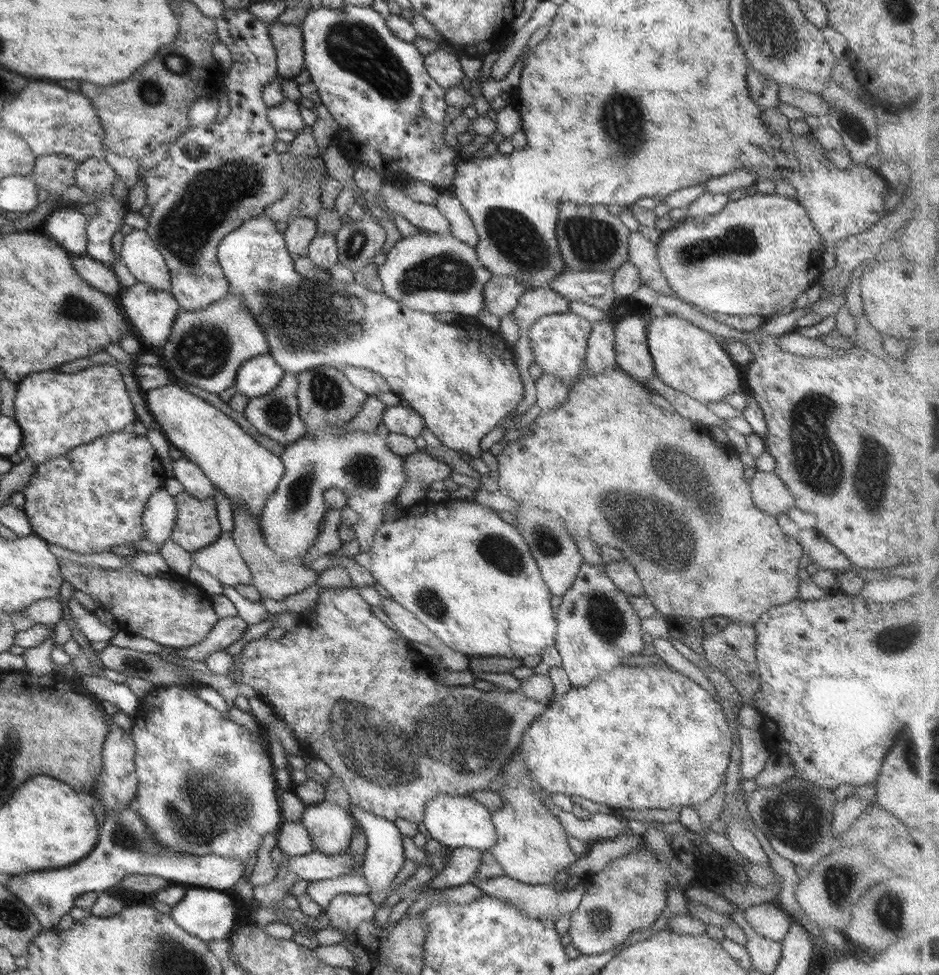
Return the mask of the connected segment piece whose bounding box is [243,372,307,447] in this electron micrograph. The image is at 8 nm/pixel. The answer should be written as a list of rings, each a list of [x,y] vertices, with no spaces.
[[[284,373],[280,382],[272,387],[266,394],[248,399],[246,410],[243,412],[248,422],[258,430],[260,434],[268,436],[270,440],[288,447],[296,440],[306,435],[306,424],[299,415],[299,402],[297,390],[299,387],[297,374]]]

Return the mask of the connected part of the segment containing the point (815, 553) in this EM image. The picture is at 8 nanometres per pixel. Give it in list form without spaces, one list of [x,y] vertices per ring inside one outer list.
[[[800,529],[797,540],[820,569],[835,571],[852,568],[848,558],[816,529]]]

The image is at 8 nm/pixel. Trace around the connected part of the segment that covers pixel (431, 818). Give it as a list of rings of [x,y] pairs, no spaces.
[[[438,794],[426,804],[423,822],[431,838],[450,849],[468,847],[488,851],[497,844],[497,832],[492,817],[492,811],[468,795]]]

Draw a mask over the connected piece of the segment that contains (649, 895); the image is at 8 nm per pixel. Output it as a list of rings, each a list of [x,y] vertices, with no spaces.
[[[644,839],[629,854],[611,861],[598,873],[585,878],[587,889],[580,906],[572,912],[567,934],[583,958],[602,954],[624,945],[633,933],[650,929],[667,908],[666,892],[670,887],[683,890],[677,872],[669,868],[663,854],[652,849]]]

